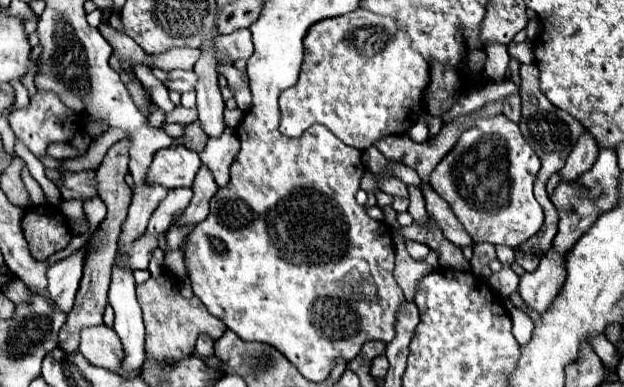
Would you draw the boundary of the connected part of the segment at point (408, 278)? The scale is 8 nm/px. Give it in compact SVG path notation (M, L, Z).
M396 245L396 269L394 269L394 279L398 281L398 285L402 287L406 301L414 301L414 293L416 293L416 283L438 269L438 257L436 253L430 253L428 259L424 261L414 261L408 253L404 245Z

